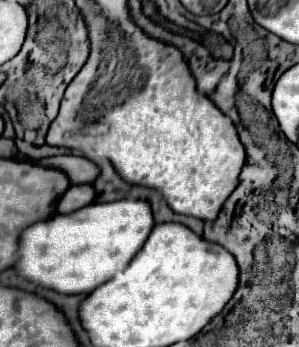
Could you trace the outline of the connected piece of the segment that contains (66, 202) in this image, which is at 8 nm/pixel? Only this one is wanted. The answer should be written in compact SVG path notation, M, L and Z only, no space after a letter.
M71 185L69 191L57 203L57 211L73 213L75 209L83 209L83 207L91 205L95 197L97 197L97 193L95 193L93 185Z

